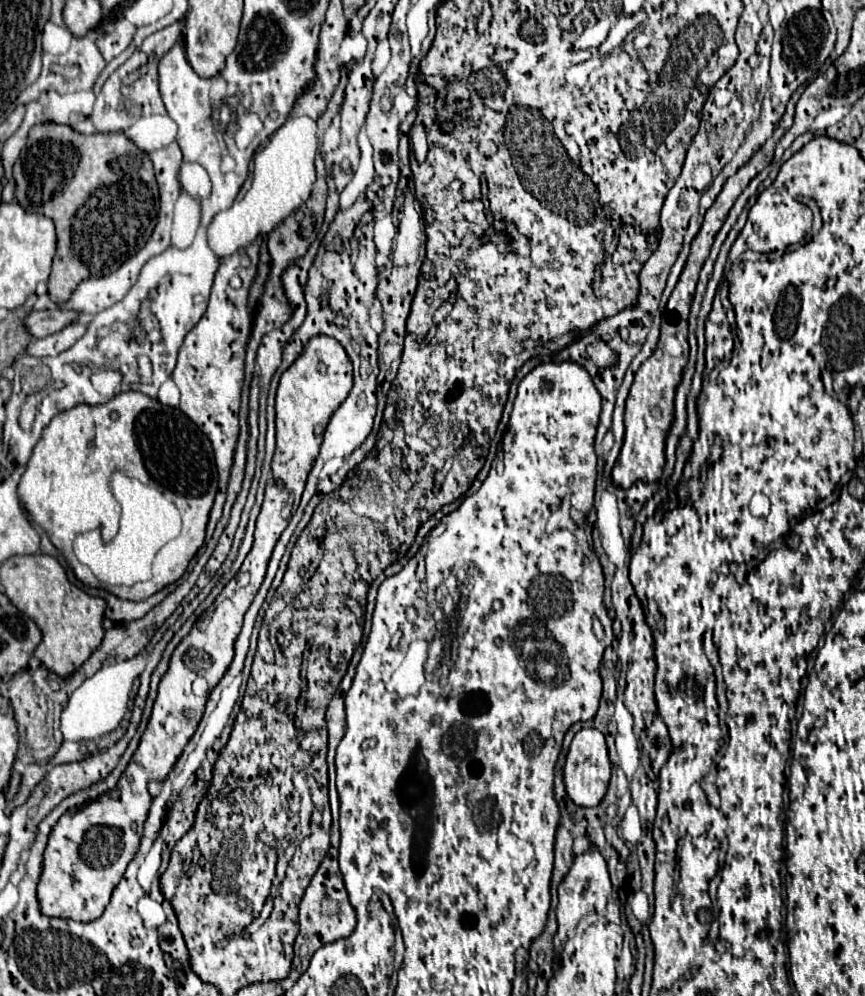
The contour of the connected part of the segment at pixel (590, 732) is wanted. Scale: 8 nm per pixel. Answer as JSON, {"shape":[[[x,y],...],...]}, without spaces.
{"shape":[[[583,729],[579,733],[575,733],[567,759],[565,759],[565,767],[563,767],[563,781],[565,781],[565,791],[569,795],[569,799],[579,805],[579,807],[595,807],[601,803],[607,785],[609,785],[609,777],[611,777],[611,761],[607,757],[607,745],[605,745],[605,737],[601,731],[597,729]]]}

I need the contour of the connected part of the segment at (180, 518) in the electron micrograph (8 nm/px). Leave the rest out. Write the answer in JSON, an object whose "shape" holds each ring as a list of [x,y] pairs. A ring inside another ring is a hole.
{"shape":[[[139,391],[119,393],[103,405],[81,403],[67,411],[57,413],[51,419],[51,423],[43,429],[31,453],[27,469],[17,485],[19,501],[23,503],[31,519],[41,529],[45,529],[51,543],[59,551],[63,551],[69,567],[75,571],[75,577],[89,587],[101,587],[103,583],[133,585],[131,589],[109,589],[119,599],[129,601],[147,599],[165,585],[175,583],[185,573],[189,561],[205,541],[205,525],[209,519],[215,493],[217,493],[217,467],[211,441],[181,409],[165,407],[157,399],[151,399]]]}

